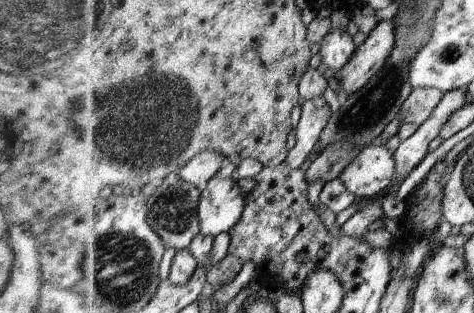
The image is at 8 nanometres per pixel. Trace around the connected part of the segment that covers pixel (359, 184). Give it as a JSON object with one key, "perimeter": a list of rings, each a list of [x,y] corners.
{"perimeter":[[[378,141],[363,148],[342,171],[339,179],[355,198],[375,197],[391,183],[395,168],[393,153],[389,153],[385,143]]]}

